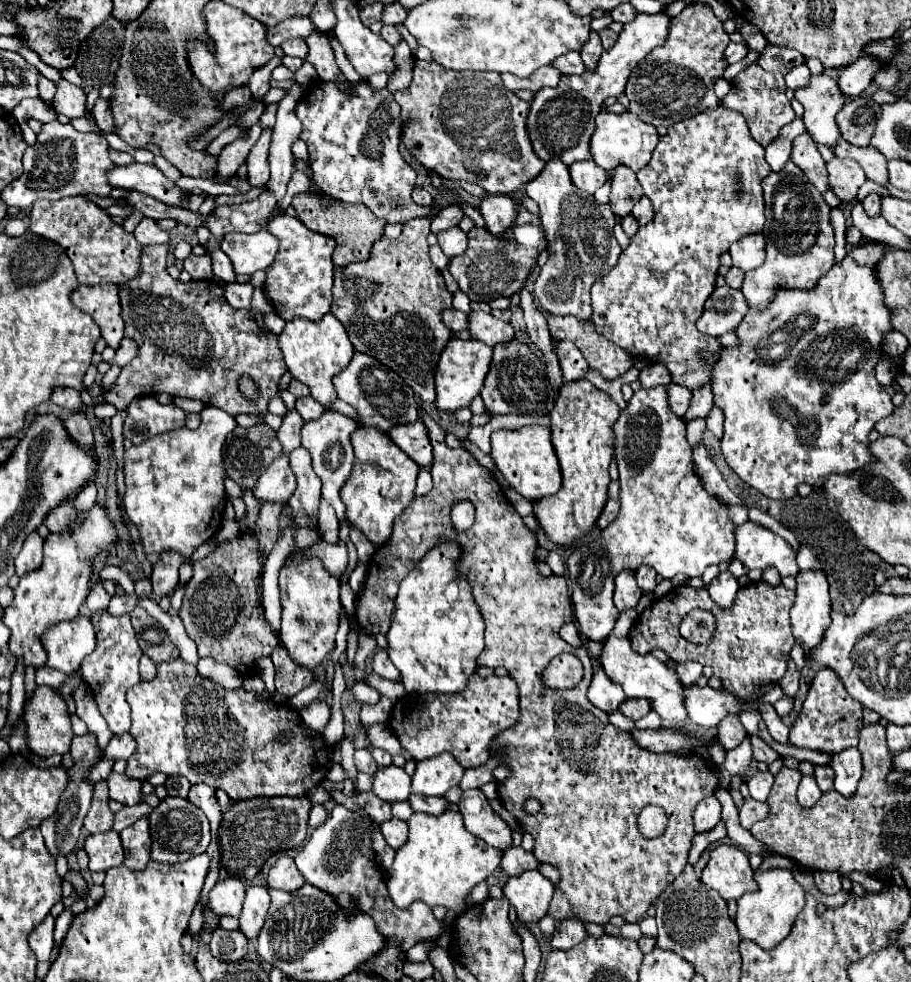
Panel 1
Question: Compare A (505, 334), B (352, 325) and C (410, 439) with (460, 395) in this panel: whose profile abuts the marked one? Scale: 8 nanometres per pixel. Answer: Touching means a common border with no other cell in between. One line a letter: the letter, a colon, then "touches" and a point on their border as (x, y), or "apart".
A: touches (483, 342)
B: touches (435, 371)
C: apart

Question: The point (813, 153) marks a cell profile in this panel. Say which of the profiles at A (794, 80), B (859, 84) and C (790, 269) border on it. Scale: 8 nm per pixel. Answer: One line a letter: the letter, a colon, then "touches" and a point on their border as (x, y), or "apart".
A: apart
B: apart
C: touches (804, 175)

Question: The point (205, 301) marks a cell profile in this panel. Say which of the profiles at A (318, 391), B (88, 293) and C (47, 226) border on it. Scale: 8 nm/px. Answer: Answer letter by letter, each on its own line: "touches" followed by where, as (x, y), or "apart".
A: touches (281, 353)
B: touches (121, 311)
C: touches (139, 269)

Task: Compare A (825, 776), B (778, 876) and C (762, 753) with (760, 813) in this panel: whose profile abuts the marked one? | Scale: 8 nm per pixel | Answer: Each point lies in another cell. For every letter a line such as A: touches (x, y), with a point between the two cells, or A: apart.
A: apart
B: apart
C: apart

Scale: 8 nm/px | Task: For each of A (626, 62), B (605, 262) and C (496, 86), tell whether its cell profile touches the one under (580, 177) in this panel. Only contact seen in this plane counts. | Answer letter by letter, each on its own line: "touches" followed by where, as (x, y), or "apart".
A: touches (581, 160)
B: touches (574, 185)
C: apart

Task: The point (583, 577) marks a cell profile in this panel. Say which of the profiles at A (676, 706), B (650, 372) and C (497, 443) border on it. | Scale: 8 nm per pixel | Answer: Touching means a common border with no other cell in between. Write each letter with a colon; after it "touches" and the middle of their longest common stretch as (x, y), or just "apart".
A: touches (612, 629)
B: touches (654, 386)
C: apart

